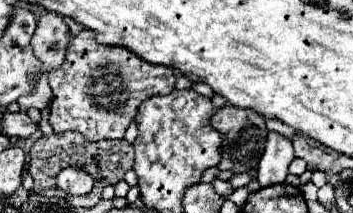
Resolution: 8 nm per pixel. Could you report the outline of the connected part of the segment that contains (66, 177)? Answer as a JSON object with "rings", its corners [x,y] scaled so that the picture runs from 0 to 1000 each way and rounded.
{"rings":[[[181,789],[159,826],[159,883],[198,920],[244,920],[261,892],[261,826],[221,789]]]}

